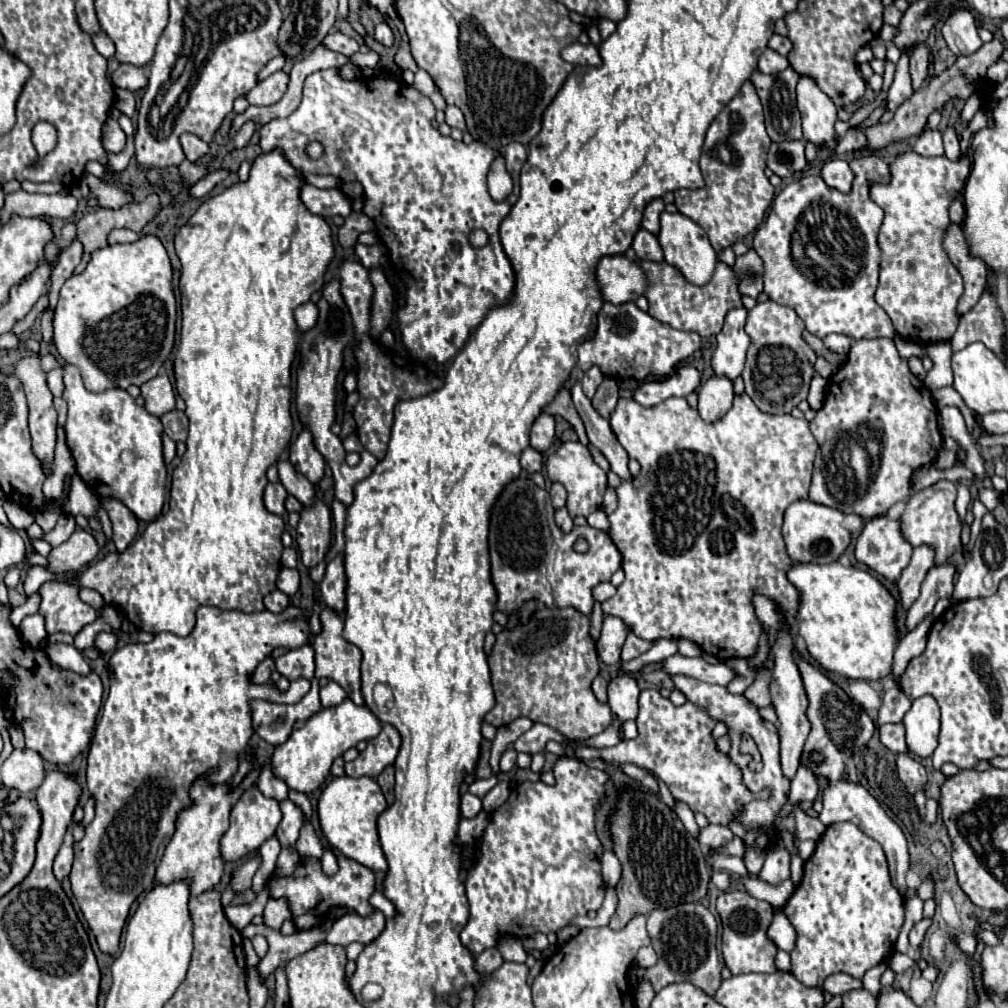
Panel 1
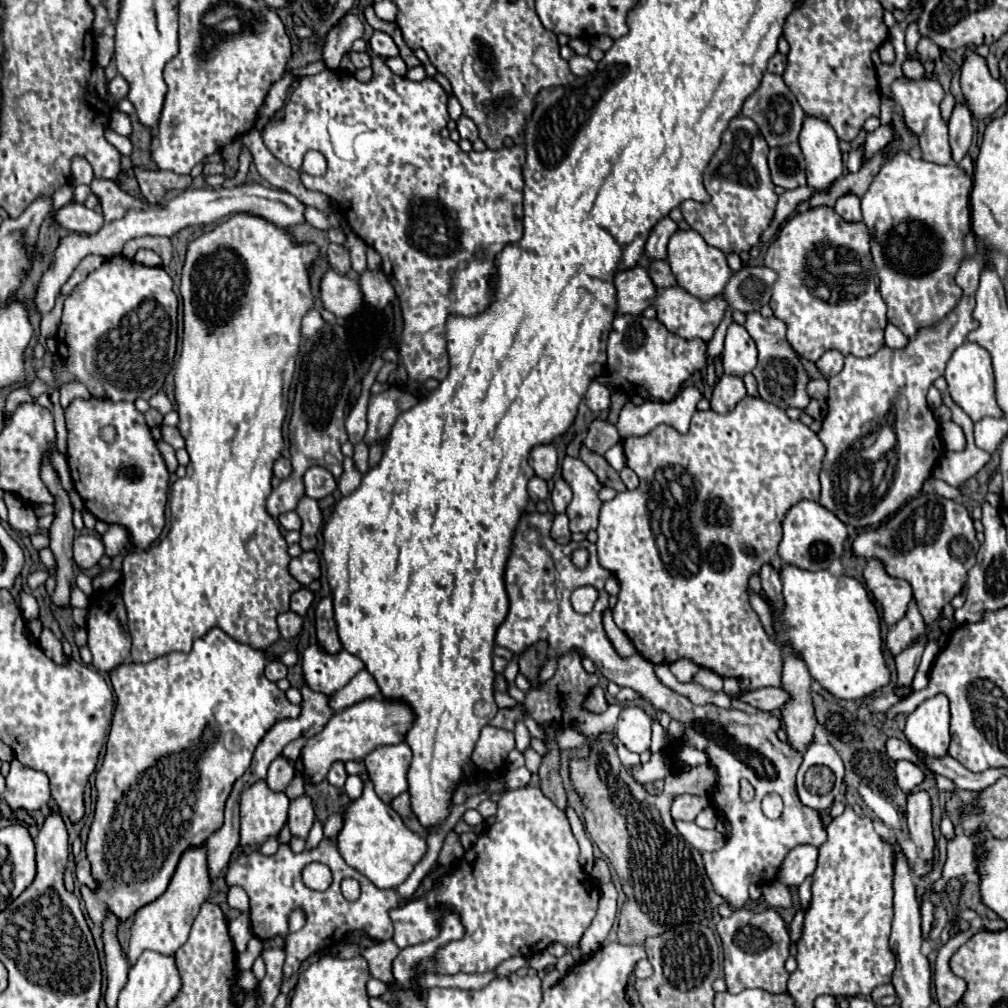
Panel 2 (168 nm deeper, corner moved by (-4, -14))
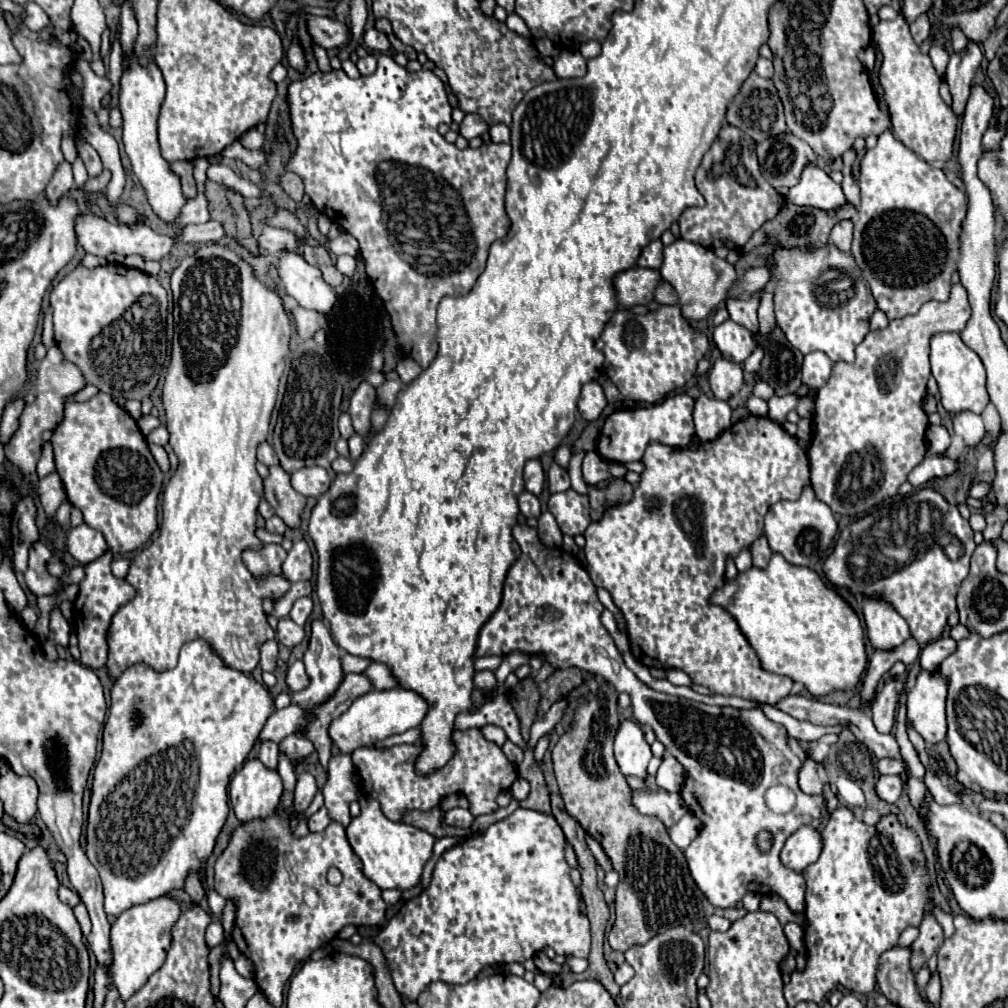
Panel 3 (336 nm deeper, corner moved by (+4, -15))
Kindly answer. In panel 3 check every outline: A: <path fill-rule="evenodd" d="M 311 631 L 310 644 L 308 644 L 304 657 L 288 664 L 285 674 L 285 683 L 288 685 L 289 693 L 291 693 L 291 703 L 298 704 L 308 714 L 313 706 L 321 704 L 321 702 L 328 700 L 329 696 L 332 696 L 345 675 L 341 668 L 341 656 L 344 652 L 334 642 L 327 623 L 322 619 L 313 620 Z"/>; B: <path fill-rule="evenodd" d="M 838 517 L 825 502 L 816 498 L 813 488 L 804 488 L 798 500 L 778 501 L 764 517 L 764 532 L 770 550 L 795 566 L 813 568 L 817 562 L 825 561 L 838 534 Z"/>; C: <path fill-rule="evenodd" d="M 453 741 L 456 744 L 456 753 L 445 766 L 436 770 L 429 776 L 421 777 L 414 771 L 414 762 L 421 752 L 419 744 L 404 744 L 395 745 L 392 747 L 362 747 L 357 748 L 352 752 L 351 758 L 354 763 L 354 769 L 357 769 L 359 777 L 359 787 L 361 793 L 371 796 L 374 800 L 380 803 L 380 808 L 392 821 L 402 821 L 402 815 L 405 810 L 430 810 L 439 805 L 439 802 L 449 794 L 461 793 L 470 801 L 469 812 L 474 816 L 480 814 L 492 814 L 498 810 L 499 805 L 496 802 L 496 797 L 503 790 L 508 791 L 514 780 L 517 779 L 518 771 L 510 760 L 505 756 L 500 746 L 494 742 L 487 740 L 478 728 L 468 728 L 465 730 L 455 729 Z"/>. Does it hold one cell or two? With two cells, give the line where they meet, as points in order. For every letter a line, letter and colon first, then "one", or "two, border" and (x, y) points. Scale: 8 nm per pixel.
A: two, border (301, 659), (305, 665), (309, 683), (303, 689), (291, 693)
B: one
C: one

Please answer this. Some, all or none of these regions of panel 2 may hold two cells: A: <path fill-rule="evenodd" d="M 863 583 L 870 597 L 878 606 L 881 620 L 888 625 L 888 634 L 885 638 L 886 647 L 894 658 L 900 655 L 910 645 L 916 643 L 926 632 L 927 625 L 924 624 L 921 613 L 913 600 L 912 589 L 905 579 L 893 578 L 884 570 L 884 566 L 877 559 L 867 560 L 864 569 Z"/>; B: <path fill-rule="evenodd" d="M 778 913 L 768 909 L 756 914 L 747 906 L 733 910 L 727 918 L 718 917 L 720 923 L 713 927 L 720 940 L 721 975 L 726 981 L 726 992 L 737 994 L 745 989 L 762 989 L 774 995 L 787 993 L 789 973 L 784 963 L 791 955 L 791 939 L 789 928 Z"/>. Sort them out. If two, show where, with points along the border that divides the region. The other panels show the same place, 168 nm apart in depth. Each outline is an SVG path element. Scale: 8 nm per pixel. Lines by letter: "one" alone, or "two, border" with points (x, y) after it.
A: two, border (913, 600), (908, 605), (905, 614), (894, 626), (889, 628)
B: one

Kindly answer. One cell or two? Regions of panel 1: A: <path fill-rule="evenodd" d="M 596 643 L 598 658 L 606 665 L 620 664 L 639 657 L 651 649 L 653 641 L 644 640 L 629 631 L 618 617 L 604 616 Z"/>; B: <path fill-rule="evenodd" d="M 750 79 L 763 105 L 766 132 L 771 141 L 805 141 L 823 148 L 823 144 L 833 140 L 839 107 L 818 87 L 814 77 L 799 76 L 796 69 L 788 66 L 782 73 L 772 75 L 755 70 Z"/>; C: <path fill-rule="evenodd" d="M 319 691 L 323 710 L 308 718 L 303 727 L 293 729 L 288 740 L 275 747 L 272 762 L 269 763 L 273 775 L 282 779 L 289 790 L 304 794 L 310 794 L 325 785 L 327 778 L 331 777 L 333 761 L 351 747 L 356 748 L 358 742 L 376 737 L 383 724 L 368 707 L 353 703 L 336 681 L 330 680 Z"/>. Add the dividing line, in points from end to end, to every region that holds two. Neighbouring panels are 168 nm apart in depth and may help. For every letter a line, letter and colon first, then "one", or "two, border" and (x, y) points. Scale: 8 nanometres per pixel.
A: two, border (629, 631), (622, 645), (622, 660)
B: two, border (799, 76), (794, 92), (796, 107), (800, 116), (802, 138), (804, 140)
C: two, border (347, 698), (339, 704), (323, 709)

